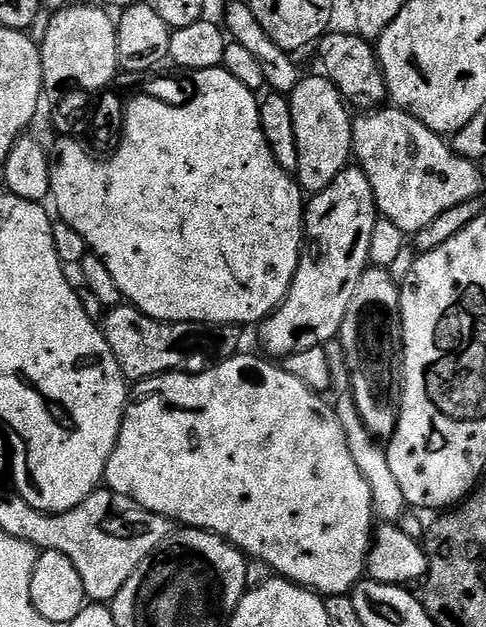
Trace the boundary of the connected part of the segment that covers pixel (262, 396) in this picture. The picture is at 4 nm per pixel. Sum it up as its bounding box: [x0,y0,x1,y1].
[103,354,374,597]

